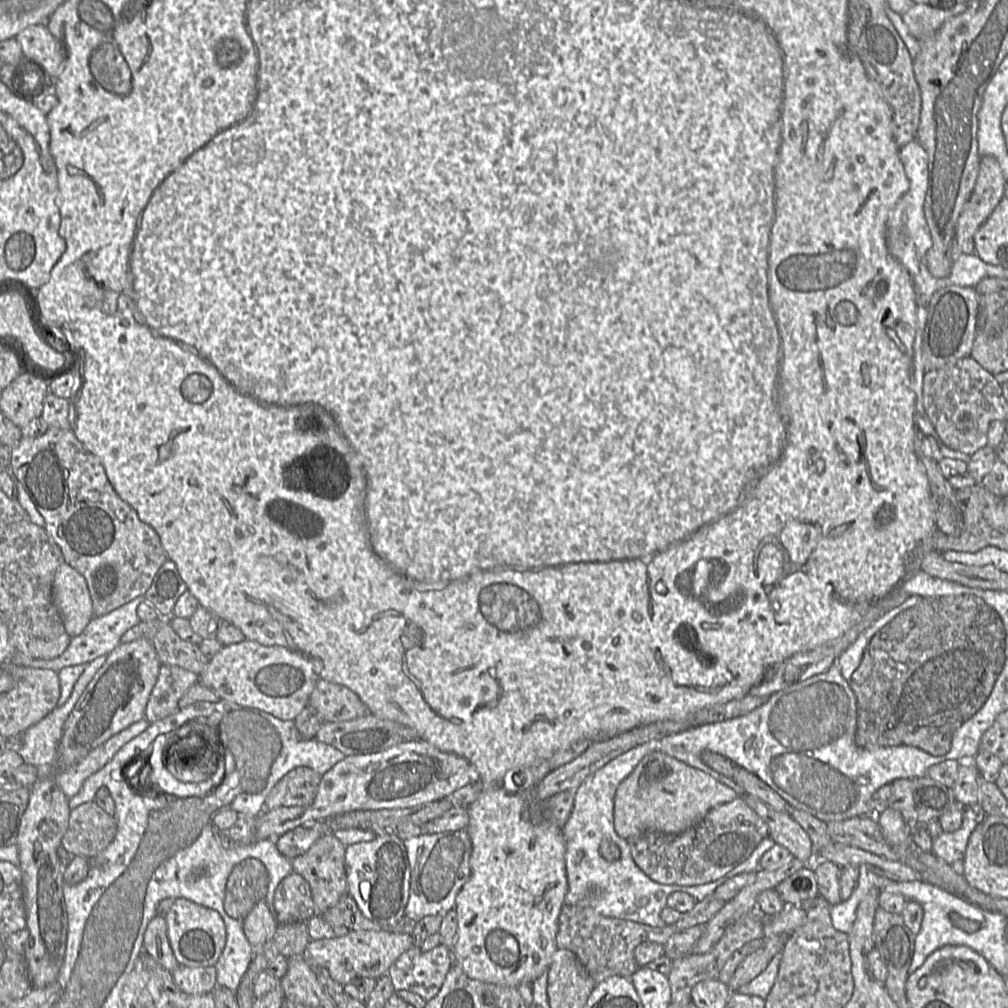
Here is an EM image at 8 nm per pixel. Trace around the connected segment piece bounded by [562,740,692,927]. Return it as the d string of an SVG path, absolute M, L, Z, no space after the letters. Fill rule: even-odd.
M650 740L610 760L585 778L574 790L573 809L562 829L566 842L565 865L568 882L564 904L590 906L601 915L653 927L666 925L660 913L666 907L670 892L681 890L681 886L660 884L649 878L636 865L628 841L616 833L613 824L614 797L619 783L634 770L643 757L654 751L666 753L692 766L692 763L680 757L663 750L655 750L653 741ZM603 839L610 839L620 848L618 860L608 861L601 855L600 845Z

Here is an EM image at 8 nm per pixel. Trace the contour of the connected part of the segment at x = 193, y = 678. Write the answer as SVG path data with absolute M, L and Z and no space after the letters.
M161 665L144 718L151 724L175 713L179 700L198 681L198 674L178 666Z

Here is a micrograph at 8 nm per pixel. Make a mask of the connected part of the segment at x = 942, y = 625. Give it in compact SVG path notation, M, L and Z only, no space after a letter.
M963 593L943 597L923 598L918 604L898 614L885 625L866 647L861 663L853 672L849 684L857 699L857 729L855 743L865 749L907 745L917 747L933 756L944 756L950 749L955 731L972 718L986 703L1006 661L1006 632L997 610L980 595Z

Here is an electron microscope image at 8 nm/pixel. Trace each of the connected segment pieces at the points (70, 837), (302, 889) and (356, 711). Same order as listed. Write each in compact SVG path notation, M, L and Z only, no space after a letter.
M94 801L71 810L61 846L72 855L88 859L101 853L115 838L117 822Z
M292 872L278 884L274 905L278 923L307 922L316 914L309 883Z
M318 679L309 697L308 707L313 708L325 722L343 722L368 713L367 706L349 688Z

